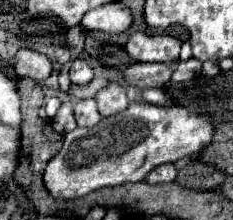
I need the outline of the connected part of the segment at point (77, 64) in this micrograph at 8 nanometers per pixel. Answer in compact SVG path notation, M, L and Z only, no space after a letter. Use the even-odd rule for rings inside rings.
M77 58L77 60L71 62L69 74L71 74L71 82L73 84L89 84L91 78L93 78L93 68L85 60Z

